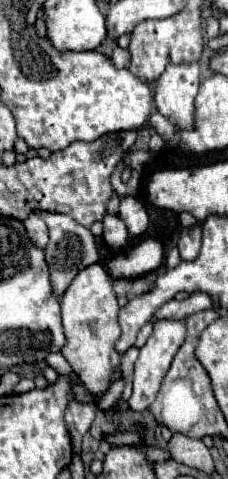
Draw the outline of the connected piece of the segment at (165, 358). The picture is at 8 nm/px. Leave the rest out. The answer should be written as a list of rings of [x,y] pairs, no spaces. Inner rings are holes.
[[[157,321],[153,327],[153,335],[147,339],[147,343],[139,351],[139,359],[135,361],[135,375],[133,375],[133,395],[129,397],[129,409],[133,411],[145,411],[155,401],[157,391],[161,387],[161,381],[167,373],[167,367],[171,365],[171,359],[175,351],[179,349],[179,343],[185,339],[185,327],[183,321]]]

